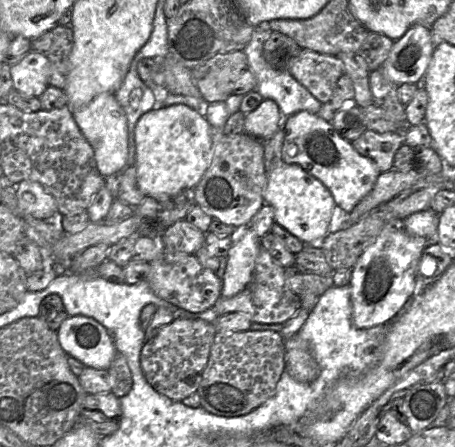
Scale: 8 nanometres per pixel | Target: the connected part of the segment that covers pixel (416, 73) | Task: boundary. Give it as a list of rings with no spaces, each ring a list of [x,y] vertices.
[[[414,25],[400,39],[394,41],[381,68],[396,85],[414,83],[422,86],[433,49],[430,29],[423,25]]]

